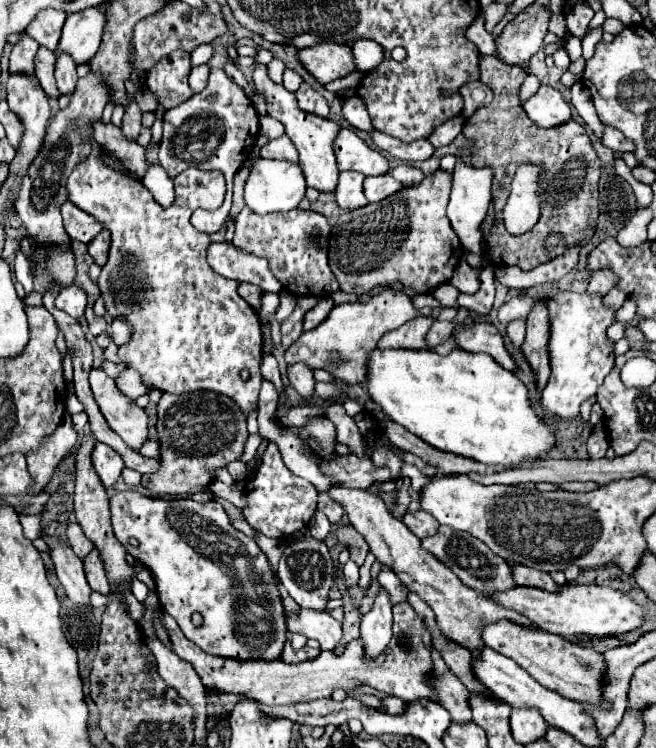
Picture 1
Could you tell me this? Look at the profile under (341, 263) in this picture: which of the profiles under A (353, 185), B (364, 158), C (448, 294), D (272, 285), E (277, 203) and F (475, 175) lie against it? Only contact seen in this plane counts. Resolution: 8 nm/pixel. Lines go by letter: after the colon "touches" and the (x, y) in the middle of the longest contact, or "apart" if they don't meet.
A: touches (357, 207)
B: apart
C: touches (439, 285)
D: apart
E: apart
F: touches (448, 217)

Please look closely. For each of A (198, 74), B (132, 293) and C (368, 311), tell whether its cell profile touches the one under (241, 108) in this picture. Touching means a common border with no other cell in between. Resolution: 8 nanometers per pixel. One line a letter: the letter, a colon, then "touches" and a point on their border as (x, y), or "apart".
A: touches (205, 85)
B: touches (205, 208)
C: apart

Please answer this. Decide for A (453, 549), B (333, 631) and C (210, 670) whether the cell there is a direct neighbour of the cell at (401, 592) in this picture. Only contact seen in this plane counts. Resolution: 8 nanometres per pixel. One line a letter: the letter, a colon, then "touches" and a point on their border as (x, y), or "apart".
A: apart
B: apart
C: touches (399, 603)

